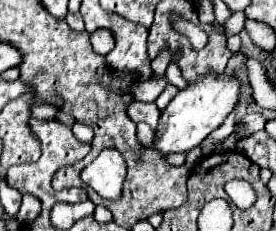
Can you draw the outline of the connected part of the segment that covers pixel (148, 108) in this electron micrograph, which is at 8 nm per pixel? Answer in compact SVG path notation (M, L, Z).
M133 101L127 105L127 115L139 123L139 121L145 121L147 125L151 125L151 129L155 129L155 125L159 123L159 109L155 103L141 103L141 101Z

